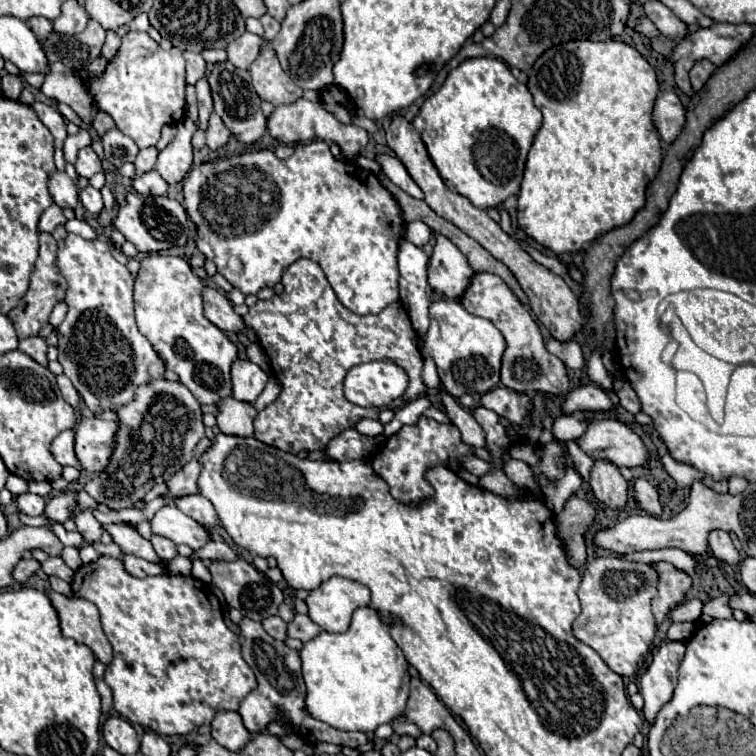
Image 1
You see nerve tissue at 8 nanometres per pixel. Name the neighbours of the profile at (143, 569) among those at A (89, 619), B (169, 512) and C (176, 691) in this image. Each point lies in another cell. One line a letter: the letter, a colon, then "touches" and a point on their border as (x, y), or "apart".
A: apart
B: apart
C: touches (136, 576)

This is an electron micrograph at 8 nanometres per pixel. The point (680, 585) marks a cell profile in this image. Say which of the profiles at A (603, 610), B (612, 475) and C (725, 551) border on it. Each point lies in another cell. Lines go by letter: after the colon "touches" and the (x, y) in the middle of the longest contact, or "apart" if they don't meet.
A: touches (655, 595)
B: apart
C: apart

